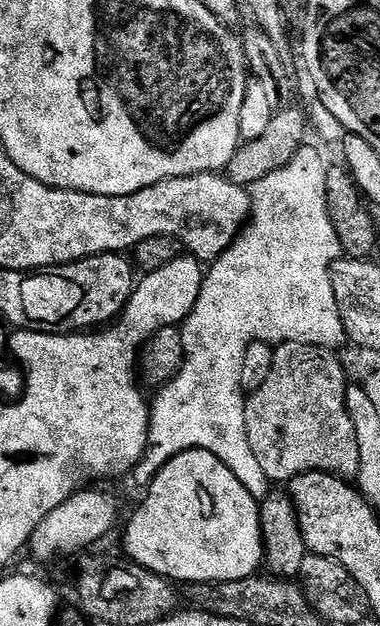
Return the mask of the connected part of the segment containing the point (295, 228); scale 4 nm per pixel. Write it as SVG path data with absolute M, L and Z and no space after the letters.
M307 144L297 156L293 156L293 160L289 160L289 164L285 164L285 168L269 172L269 176L257 180L249 188L252 207L249 225L220 258L210 263L197 304L181 323L187 358L179 375L162 387L150 403L151 431L147 447L133 471L133 478L140 482L140 487L150 486L173 456L186 450L208 450L226 461L227 467L241 479L256 500L266 498L272 489L273 483L265 476L265 468L261 468L243 425L247 411L243 374L247 370L247 356L252 346L256 342L304 342L310 346L339 348L342 342L348 341L331 283L331 268L341 257L341 243L329 216L328 165L328 159L323 159L311 144Z

